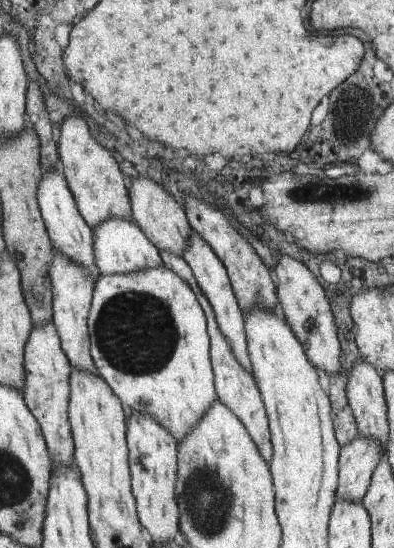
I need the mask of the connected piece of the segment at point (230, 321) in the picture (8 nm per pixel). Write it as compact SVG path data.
M196 232L193 237L190 237L190 244L186 252L182 254L182 257L191 267L192 273L196 275L196 281L199 283L200 289L204 291L205 298L208 298L208 301L211 303L221 332L228 339L229 346L232 347L233 356L246 371L252 374L252 362L248 350L245 318L243 317L245 314L241 310L235 291L232 289L227 267L221 262L221 259L216 255L212 247L197 235Z

